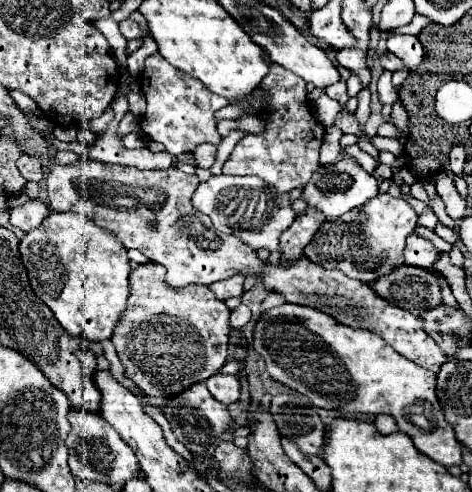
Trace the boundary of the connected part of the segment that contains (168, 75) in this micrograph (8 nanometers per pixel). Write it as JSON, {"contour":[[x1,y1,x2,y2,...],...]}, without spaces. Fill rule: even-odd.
{"contour":[[157,51,145,59,144,70,138,77,141,91,147,99,147,111,141,119,141,131,147,139,163,143,171,155,181,155,193,151,201,143,221,143,221,135,217,133,215,111,229,105,229,101,221,95,211,93,201,85,201,81,181,73]]}

